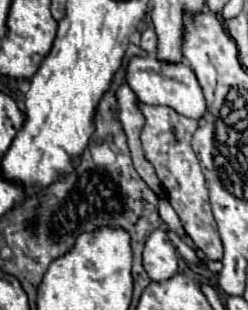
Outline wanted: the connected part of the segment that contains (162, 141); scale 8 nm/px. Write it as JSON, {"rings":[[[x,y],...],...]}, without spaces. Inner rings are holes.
{"rings":[[[138,101],[138,109],[142,111],[142,115],[146,119],[146,123],[140,131],[144,157],[154,165],[154,171],[168,195],[168,201],[174,207],[174,211],[178,213],[180,223],[184,227],[184,231],[192,237],[196,249],[200,249],[208,261],[220,261],[224,255],[224,247],[220,241],[218,225],[216,225],[212,209],[210,209],[206,179],[202,175],[200,161],[190,145],[190,139],[192,139],[194,131],[198,129],[198,121],[182,117],[172,109],[152,107],[152,105],[140,103],[140,101]]]}

